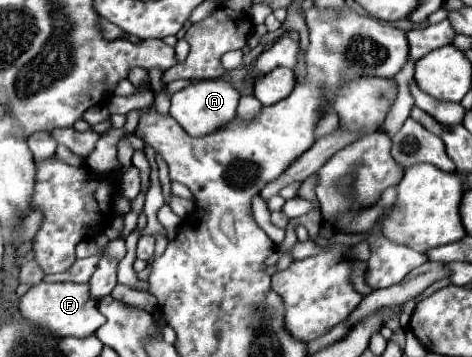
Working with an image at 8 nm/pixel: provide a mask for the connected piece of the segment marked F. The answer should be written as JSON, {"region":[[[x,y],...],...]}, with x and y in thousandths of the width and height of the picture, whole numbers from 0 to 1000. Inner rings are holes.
{"region":[[[91,787],[66,804],[40,838],[40,866],[53,882],[53,894],[125,950],[197,938],[222,905],[222,888],[210,877],[206,854],[210,843],[193,832],[189,793],[95,793]]]}

